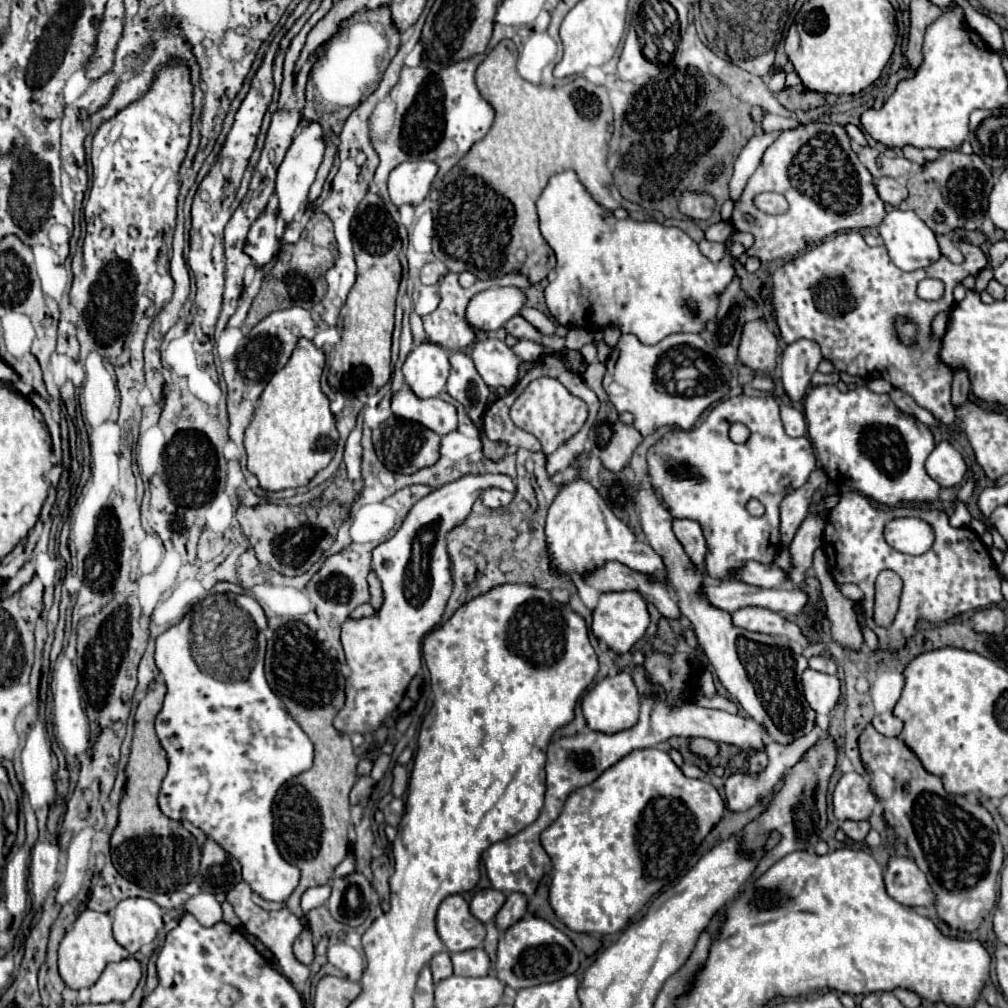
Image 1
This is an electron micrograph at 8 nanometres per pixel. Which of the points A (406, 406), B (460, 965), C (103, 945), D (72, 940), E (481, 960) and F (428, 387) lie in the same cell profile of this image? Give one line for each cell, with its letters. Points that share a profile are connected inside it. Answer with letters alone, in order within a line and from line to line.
A
B E
C D
F

